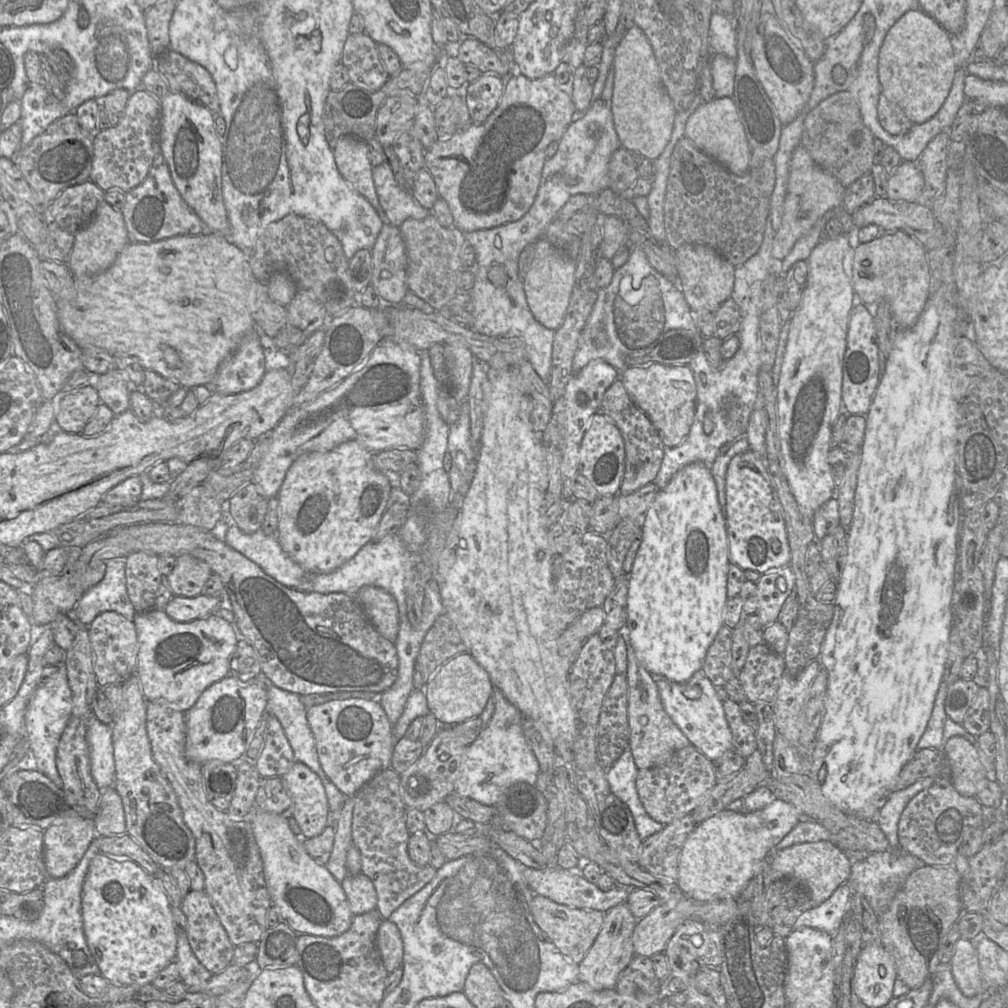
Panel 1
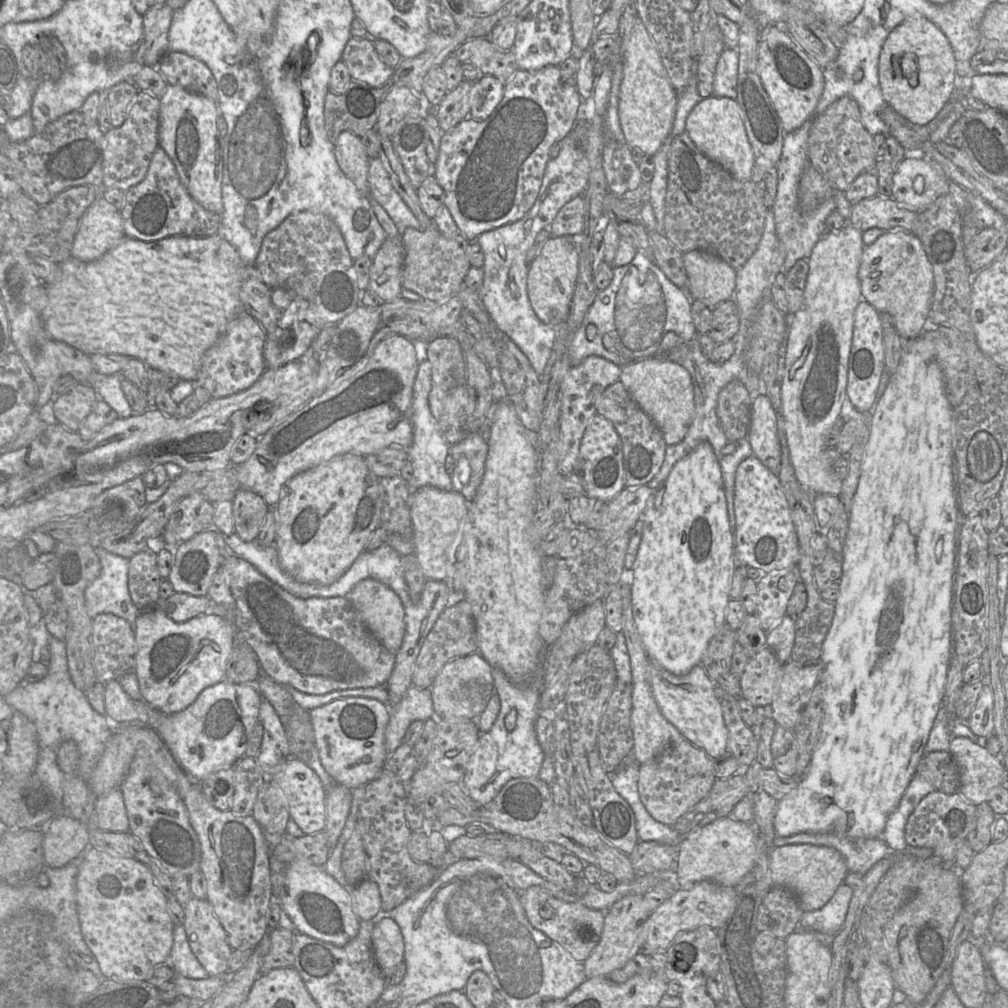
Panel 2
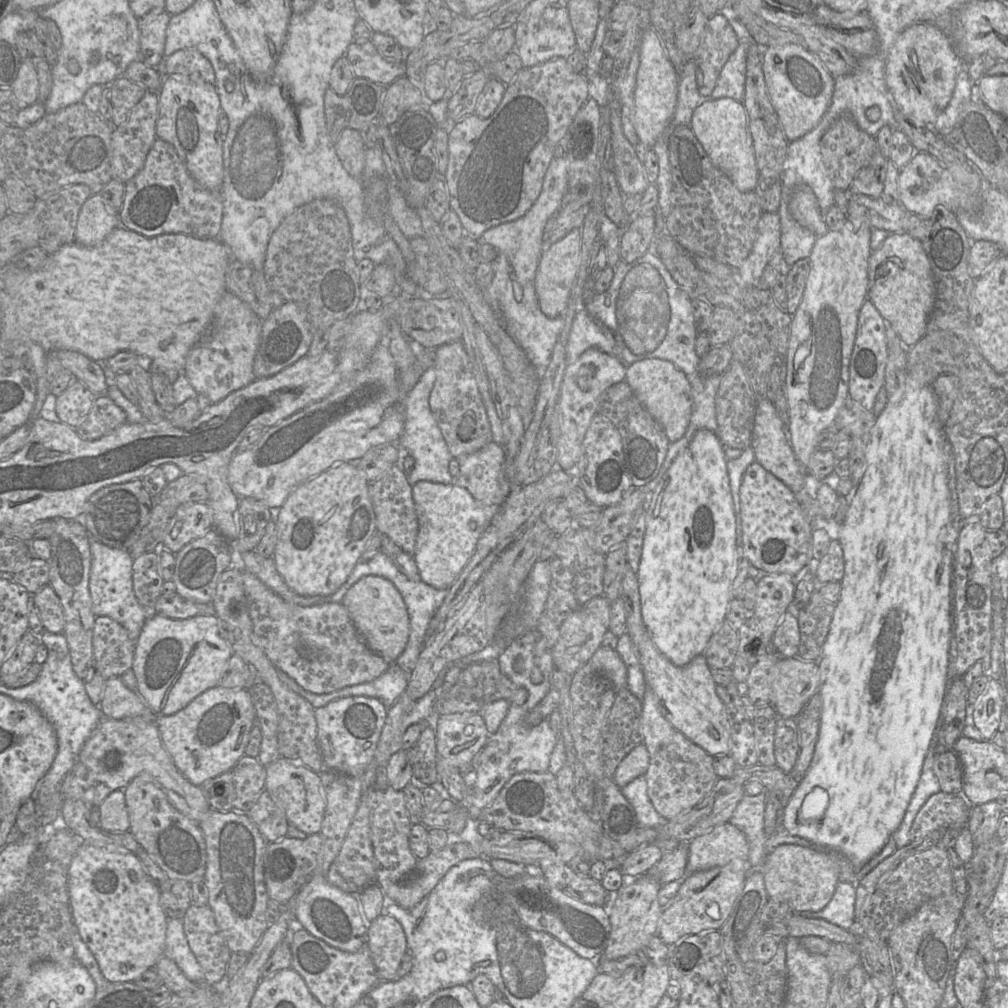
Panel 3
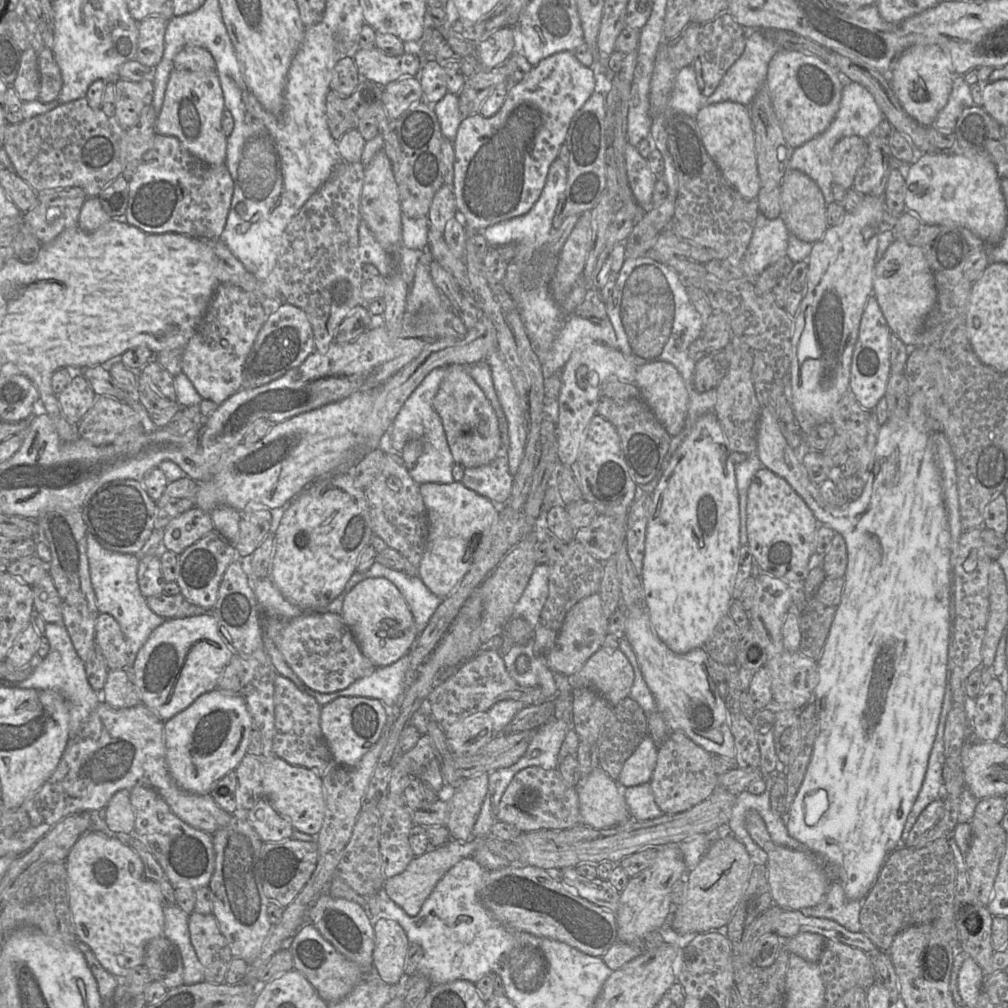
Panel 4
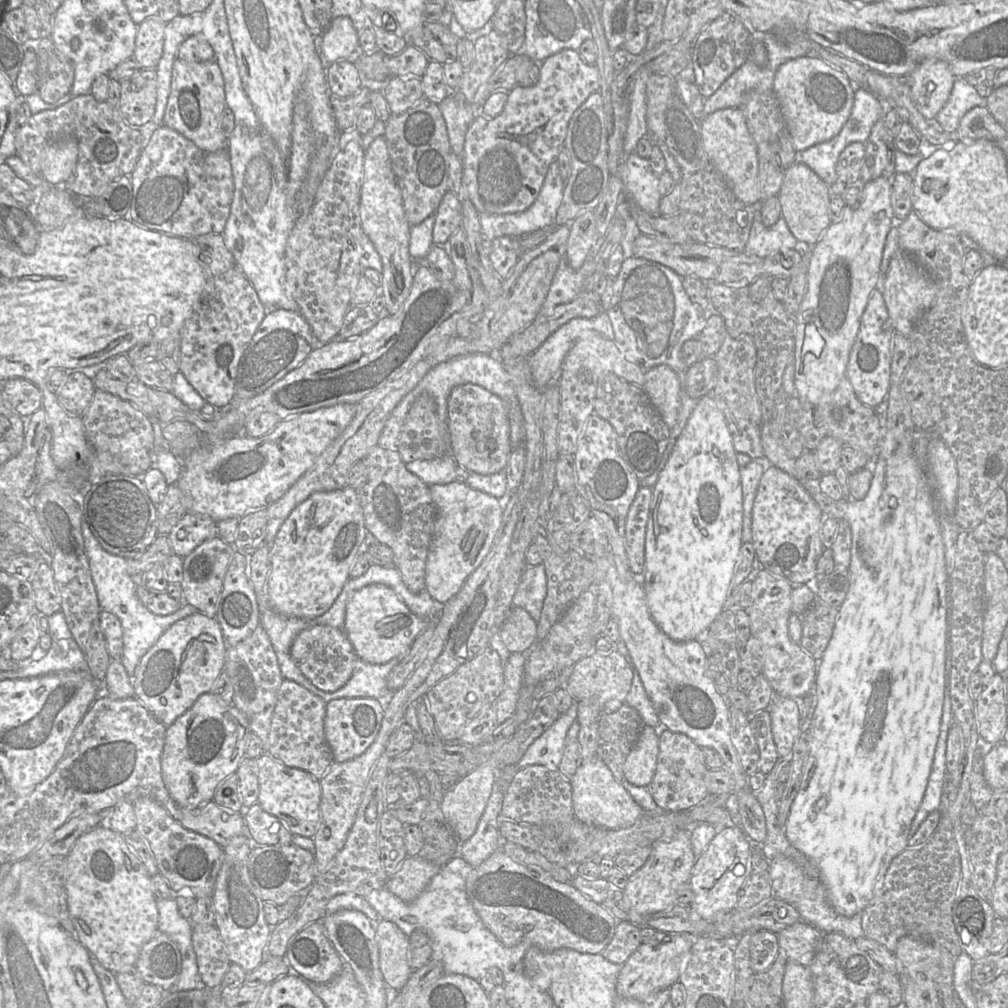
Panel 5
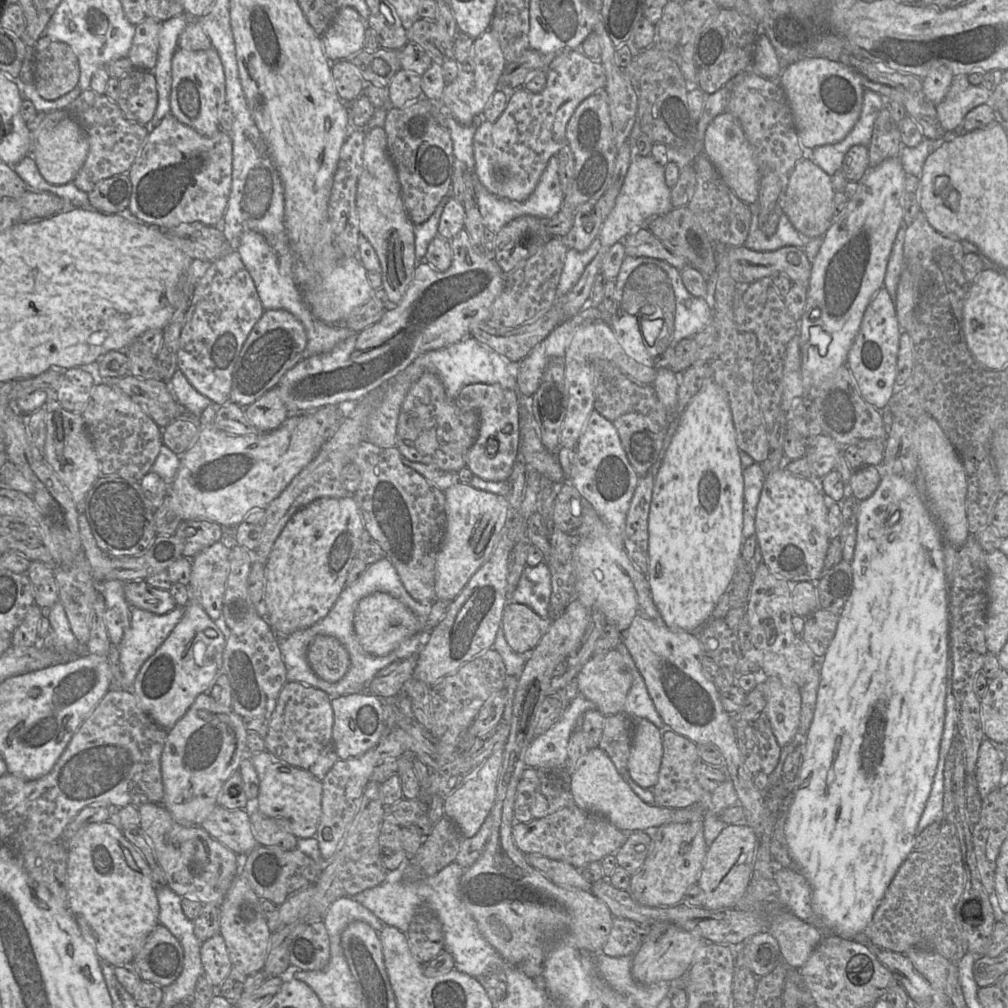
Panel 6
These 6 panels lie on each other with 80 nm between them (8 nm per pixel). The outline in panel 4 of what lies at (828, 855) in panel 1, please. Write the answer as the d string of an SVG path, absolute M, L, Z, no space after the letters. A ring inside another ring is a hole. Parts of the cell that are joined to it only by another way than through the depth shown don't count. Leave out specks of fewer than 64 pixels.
M750 809L745 815L745 827L752 840L768 855L767 877L773 903L790 910L802 910L819 904L825 897L830 884L830 875L825 875L822 867L810 855L775 845L767 831L761 815Z

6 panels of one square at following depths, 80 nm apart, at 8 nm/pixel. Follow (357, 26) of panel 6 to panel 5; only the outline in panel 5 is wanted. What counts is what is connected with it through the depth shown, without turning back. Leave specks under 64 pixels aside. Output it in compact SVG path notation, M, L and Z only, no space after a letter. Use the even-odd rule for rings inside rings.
M347 16L334 18L325 34L318 39L318 52L326 62L326 68L329 64L348 59L358 48L359 36L352 20Z

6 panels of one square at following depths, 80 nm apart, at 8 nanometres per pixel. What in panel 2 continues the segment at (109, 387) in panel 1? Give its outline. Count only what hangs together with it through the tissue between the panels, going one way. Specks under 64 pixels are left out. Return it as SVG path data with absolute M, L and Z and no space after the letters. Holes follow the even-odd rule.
M95 374L94 388L98 397L107 402L118 415L118 418L128 418L134 414L122 390L122 374Z

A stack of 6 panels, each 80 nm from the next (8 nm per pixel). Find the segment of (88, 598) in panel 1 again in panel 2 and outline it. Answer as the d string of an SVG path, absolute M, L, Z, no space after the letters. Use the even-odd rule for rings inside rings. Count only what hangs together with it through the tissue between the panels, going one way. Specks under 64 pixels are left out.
M100 545L94 550L101 562L101 571L85 590L87 614L94 619L99 614L110 613L134 627L140 612L128 589L129 559L112 554Z

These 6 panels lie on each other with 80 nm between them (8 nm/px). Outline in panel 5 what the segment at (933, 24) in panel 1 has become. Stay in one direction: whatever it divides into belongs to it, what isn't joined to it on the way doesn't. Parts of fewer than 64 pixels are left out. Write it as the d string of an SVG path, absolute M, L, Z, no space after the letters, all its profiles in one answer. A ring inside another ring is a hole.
M928 59L921 62L908 79L915 107L925 118L932 119L949 99L956 77L945 61Z

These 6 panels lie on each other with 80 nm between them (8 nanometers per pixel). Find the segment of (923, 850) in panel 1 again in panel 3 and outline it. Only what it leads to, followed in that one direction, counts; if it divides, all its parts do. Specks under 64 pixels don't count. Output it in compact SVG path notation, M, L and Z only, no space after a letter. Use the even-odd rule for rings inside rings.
M942 791L931 795L917 813L910 831L910 843L922 840L932 831L954 824L967 826L972 806L962 795Z

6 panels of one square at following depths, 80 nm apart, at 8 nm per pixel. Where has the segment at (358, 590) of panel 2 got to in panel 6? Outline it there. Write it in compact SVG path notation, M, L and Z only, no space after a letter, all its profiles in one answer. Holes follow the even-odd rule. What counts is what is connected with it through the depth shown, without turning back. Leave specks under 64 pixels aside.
M375 592L360 600L354 615L354 630L362 648L369 654L384 656L417 633L430 633L444 618L450 603L448 600L435 600L430 614L420 617L414 614L398 599L385 592Z

